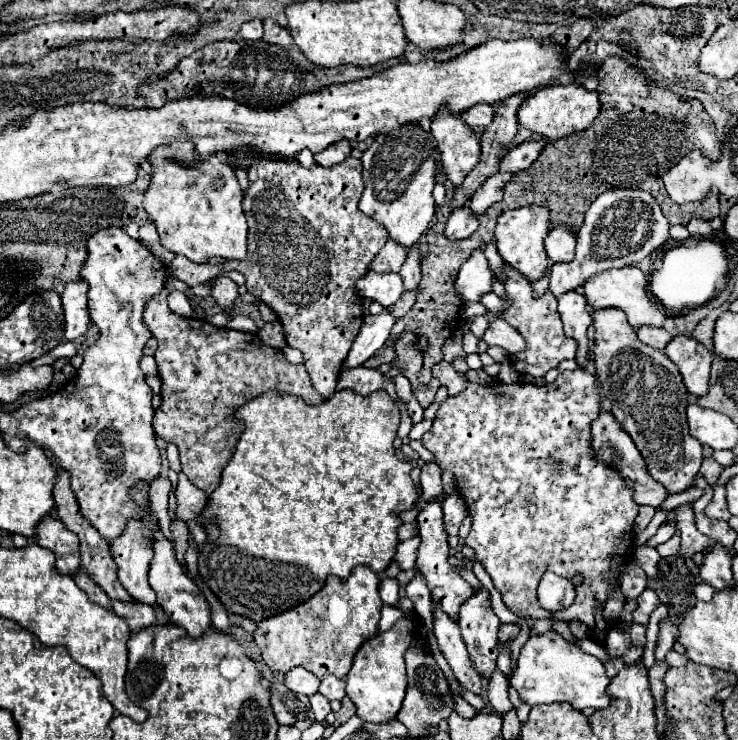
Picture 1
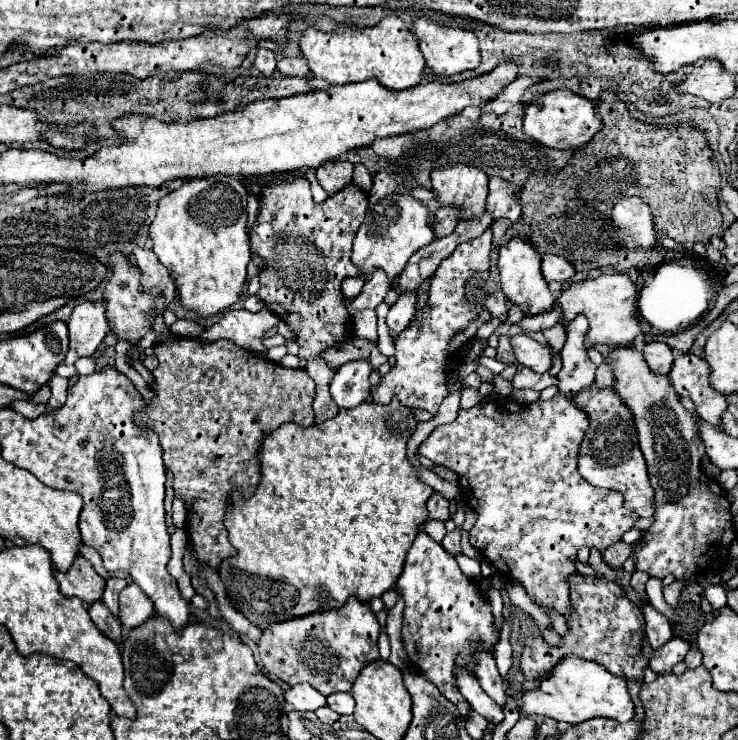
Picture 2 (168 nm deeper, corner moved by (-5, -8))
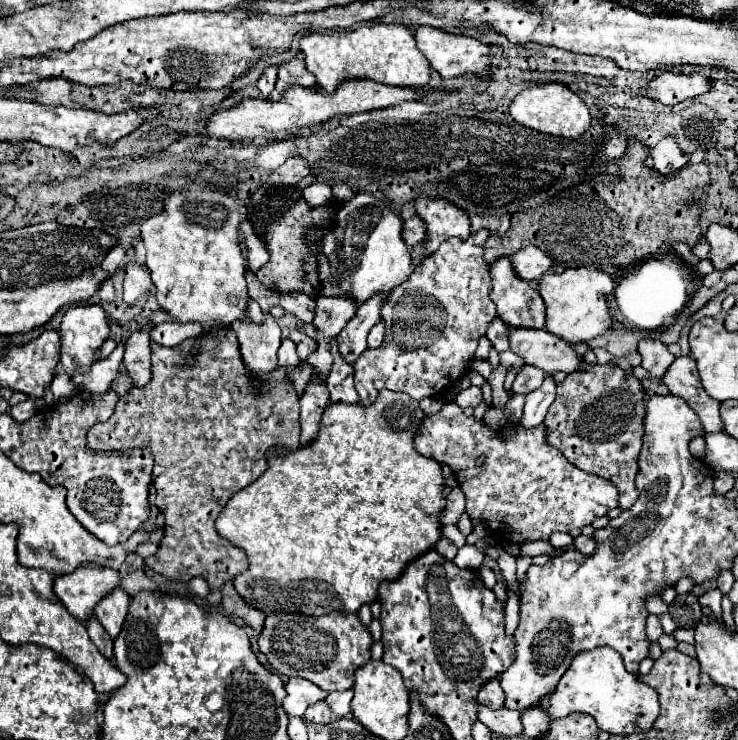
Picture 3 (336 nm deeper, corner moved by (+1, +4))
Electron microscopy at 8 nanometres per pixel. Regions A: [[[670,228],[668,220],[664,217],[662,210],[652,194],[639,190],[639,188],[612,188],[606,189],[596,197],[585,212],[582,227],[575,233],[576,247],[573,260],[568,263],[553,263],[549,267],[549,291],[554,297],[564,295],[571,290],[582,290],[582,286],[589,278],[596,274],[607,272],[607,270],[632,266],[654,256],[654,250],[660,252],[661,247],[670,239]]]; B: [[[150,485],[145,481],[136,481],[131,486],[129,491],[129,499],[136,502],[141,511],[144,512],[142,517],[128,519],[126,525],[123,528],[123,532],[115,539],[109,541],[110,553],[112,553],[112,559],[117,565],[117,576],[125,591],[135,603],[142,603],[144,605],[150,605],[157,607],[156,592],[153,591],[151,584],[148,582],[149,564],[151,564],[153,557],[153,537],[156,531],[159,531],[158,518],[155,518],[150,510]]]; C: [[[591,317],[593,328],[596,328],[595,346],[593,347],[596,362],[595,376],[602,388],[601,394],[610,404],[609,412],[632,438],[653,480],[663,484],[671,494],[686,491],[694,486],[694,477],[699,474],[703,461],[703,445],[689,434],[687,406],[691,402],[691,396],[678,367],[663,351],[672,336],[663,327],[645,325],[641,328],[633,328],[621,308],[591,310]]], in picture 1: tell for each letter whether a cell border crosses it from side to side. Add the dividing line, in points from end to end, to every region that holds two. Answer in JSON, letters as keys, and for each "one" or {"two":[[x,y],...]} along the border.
{"A":"one","B":"one","C":{"two":[[636,329],[636,334],[645,343],[662,351]]}}

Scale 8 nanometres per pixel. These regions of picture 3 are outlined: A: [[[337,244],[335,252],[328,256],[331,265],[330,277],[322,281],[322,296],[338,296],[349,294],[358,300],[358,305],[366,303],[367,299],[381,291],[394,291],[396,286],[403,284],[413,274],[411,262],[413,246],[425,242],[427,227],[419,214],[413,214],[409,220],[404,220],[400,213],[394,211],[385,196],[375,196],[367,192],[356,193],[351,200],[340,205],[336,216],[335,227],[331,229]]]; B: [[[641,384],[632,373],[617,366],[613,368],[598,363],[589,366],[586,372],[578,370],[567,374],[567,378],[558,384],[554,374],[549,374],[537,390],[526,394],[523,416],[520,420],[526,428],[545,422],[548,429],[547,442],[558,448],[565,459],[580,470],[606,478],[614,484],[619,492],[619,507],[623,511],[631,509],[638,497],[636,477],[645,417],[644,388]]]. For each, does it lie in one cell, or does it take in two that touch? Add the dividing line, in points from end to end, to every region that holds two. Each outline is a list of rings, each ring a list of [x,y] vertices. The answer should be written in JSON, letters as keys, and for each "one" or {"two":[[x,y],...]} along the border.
{"A":{"two":[[405,220],[402,228],[402,237],[409,251]]},"B":{"two":[[557,384],[555,397],[548,407],[544,421]]}}

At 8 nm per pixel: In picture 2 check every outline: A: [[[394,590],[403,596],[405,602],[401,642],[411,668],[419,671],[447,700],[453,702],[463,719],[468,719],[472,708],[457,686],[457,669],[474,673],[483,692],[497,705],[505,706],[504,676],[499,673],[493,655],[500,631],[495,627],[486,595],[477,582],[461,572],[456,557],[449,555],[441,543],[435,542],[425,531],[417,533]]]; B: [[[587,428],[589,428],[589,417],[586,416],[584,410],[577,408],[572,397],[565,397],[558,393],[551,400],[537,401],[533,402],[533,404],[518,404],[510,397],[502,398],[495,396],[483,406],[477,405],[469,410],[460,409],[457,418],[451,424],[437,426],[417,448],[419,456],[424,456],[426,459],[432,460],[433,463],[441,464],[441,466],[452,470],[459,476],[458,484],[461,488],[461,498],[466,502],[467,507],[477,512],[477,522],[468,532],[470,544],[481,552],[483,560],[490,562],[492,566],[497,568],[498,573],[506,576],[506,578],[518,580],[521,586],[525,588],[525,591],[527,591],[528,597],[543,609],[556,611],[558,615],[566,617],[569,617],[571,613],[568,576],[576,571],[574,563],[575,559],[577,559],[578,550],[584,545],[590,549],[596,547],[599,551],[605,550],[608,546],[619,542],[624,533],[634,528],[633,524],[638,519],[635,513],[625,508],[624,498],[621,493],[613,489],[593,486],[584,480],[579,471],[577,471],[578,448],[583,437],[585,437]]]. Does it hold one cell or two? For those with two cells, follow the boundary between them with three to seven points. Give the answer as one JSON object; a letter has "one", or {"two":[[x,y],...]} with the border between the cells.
{"A":{"two":[[492,654],[482,648],[475,655],[476,665],[473,668],[474,672]]},"B":"one"}

